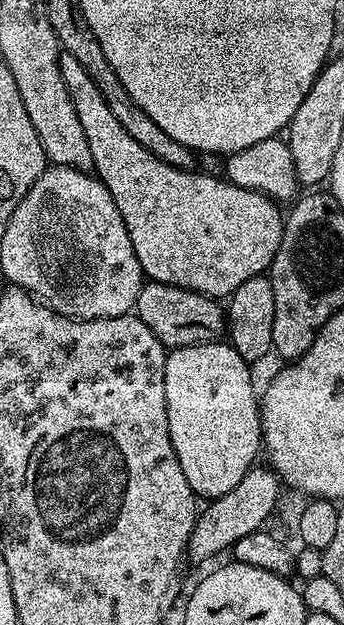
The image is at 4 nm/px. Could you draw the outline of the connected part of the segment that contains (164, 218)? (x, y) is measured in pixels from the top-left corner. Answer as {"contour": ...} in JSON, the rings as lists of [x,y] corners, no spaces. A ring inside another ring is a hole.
{"contour":[[[65,53],[59,54],[60,77],[68,85],[76,117],[84,125],[84,137],[88,137],[88,149],[92,149],[94,162],[93,174],[101,179],[102,184],[112,193],[120,217],[128,229],[132,249],[136,249],[136,261],[140,261],[143,276],[147,280],[183,287],[201,295],[211,297],[229,297],[248,277],[269,272],[270,263],[276,257],[282,240],[284,226],[283,212],[278,212],[279,204],[259,191],[244,189],[225,178],[217,179],[214,175],[201,175],[198,169],[173,167],[160,157],[152,157],[135,139],[124,130],[124,125],[112,117],[108,101],[96,89],[92,77],[84,73],[80,61]]]}

